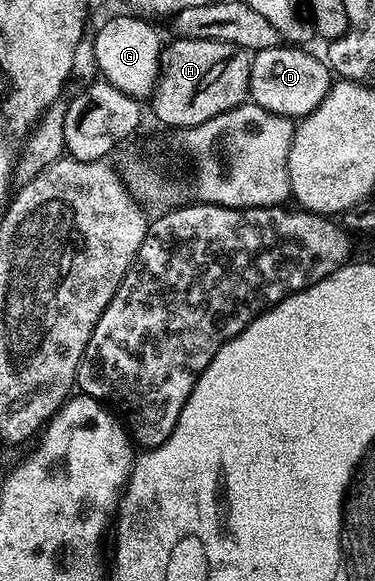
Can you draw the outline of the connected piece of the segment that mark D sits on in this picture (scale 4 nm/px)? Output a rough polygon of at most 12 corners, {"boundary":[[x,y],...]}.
{"boundary":[[281,45],[252,55],[251,102],[303,117],[333,82],[323,58]]}

